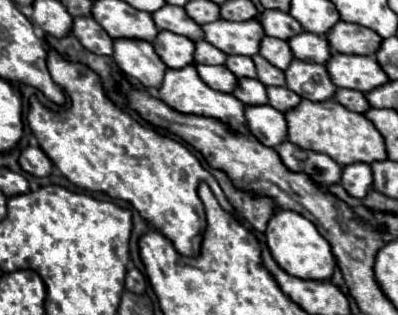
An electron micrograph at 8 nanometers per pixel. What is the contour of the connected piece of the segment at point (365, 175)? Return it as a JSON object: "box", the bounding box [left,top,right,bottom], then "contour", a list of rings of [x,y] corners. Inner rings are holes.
{"box":[340,163,372,197],"contour":[[[350,163],[342,169],[340,185],[352,195],[352,197],[364,197],[368,189],[372,187],[372,169],[368,163]]]}

